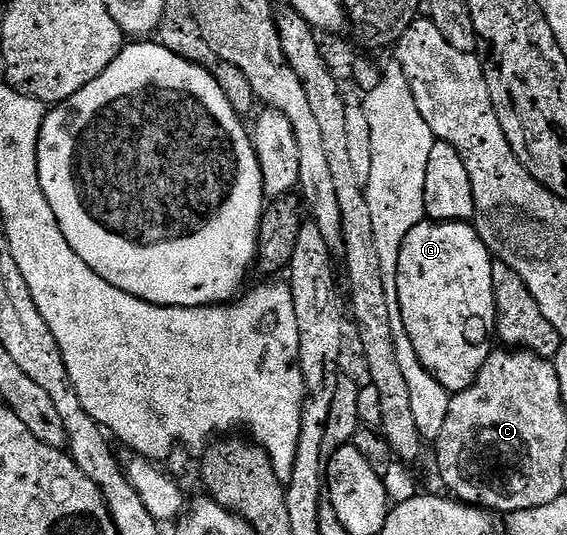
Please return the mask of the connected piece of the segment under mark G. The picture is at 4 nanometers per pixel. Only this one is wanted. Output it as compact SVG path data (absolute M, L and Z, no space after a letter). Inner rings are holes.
M422 222L406 234L402 242L402 250L398 254L398 270L396 285L398 286L398 302L402 310L402 326L406 326L406 334L410 338L410 346L414 346L414 354L418 354L418 362L426 366L426 370L450 394L466 390L474 382L478 370L486 362L488 355L494 350L494 333L496 331L496 307L494 306L494 257L471 223L468 224L428 224Z

